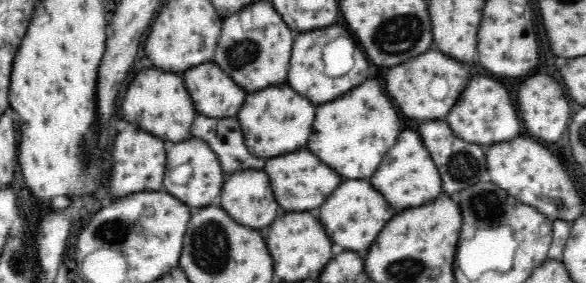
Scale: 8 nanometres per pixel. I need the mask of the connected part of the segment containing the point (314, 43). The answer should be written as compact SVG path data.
M329 25L329 29L315 28L303 31L296 31L296 38L294 39L293 53L291 55L291 69L287 76L287 83L291 83L291 87L297 90L297 93L303 95L309 95L315 103L325 103L325 101L331 101L337 97L337 93L343 89L347 91L347 77L329 77L326 73L323 73L324 64L322 63L322 45L325 45L326 41L329 41L329 37L337 37L337 33L343 33L345 37L349 37L349 29L343 25Z

